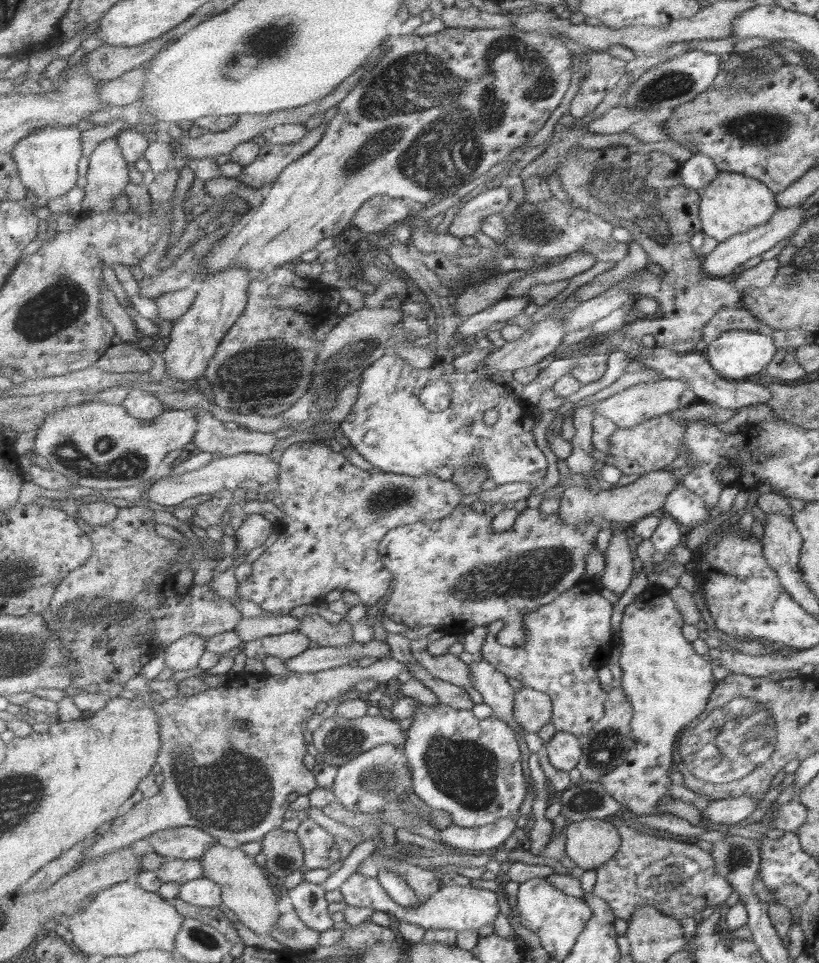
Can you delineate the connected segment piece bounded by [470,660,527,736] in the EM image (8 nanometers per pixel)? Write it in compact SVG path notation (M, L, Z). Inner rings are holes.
M473 660L470 666L473 688L481 694L483 702L493 710L493 714L513 728L517 727L522 736L527 733L524 726L514 717L516 691L513 690L513 686L509 686L508 677L484 660Z

